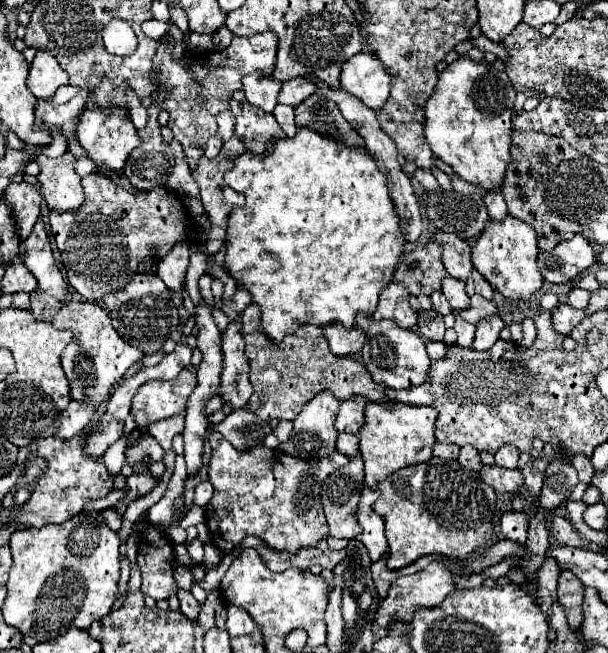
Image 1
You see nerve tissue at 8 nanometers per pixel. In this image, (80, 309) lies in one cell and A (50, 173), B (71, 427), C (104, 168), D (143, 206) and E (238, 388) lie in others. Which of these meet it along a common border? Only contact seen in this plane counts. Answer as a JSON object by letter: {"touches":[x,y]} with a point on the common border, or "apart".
{"A":"apart","B":{"touches":[86,401]},"C":"apart","D":{"touches":[92,301]},"E":"apart"}

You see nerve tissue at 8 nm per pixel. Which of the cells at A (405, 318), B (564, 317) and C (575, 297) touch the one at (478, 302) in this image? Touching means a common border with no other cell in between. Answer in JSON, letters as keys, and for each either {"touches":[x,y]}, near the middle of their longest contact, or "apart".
{"A":"apart","B":"apart","C":"apart"}

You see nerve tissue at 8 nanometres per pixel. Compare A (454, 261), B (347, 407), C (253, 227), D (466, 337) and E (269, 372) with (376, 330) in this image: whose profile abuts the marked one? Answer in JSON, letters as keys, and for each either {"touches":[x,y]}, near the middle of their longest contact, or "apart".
{"A":"apart","B":"apart","C":{"touches":[361,315]},"D":"apart","E":{"touches":[372,374]}}

